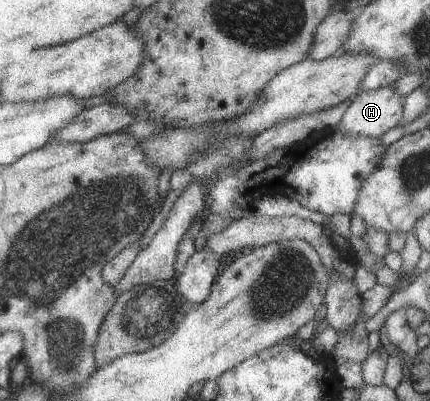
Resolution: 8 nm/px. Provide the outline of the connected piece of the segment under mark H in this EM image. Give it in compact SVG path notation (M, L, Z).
M390 85L369 91L358 91L349 99L344 116L336 128L342 134L366 135L379 138L390 128L401 124L404 97Z

